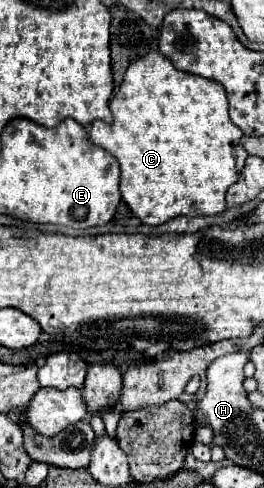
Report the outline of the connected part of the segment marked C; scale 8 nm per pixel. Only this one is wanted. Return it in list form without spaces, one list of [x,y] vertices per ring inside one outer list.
[[[150,51],[128,67],[118,93],[110,101],[110,109],[114,123],[94,121],[88,135],[92,143],[114,153],[120,161],[122,199],[142,223],[154,227],[178,215],[218,215],[226,209],[226,191],[238,181],[248,153],[240,145],[242,131],[228,117],[226,91],[220,83],[178,71],[160,51]]]

